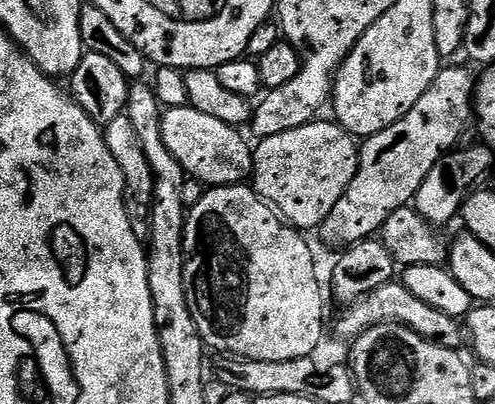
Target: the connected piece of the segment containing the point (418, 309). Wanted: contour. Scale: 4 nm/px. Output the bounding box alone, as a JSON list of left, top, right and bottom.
[337,281,467,349]

